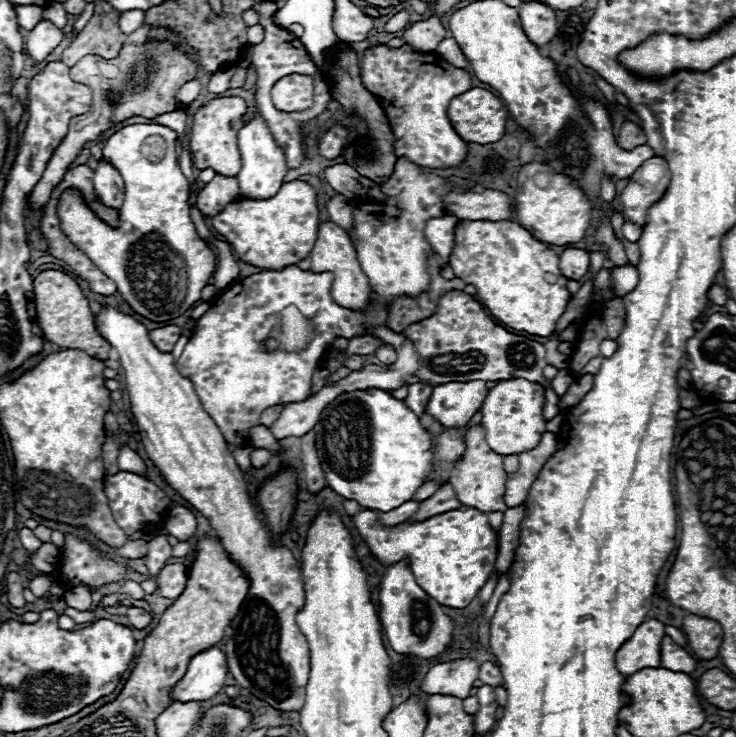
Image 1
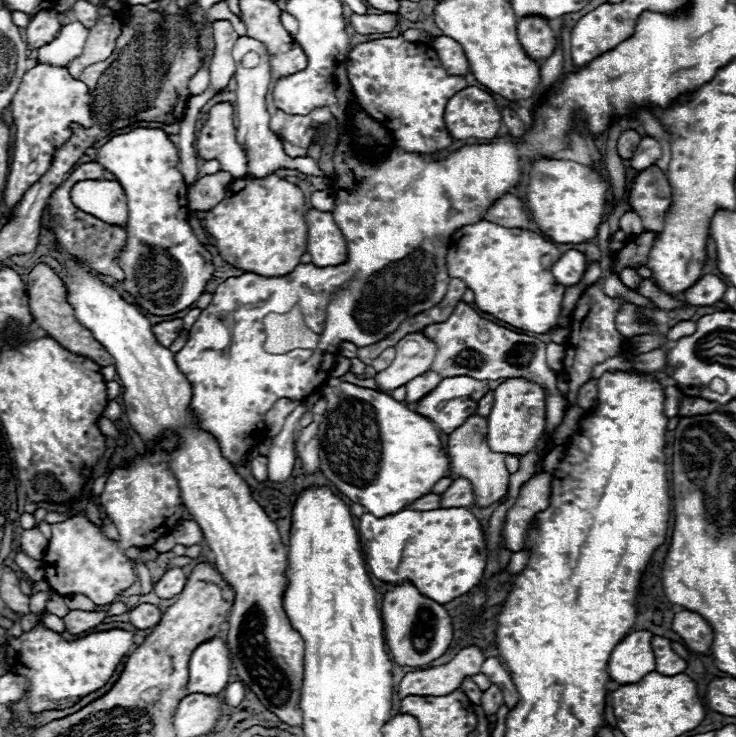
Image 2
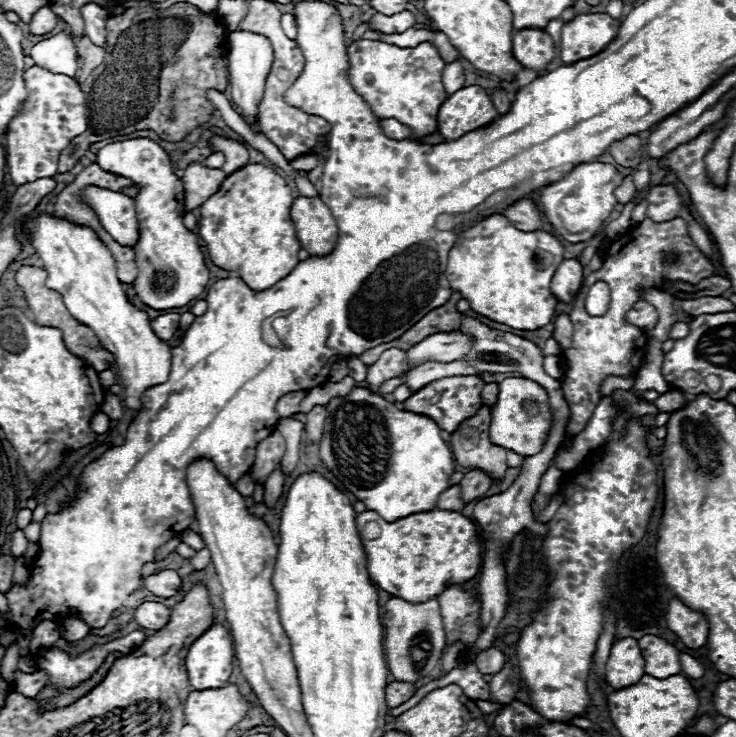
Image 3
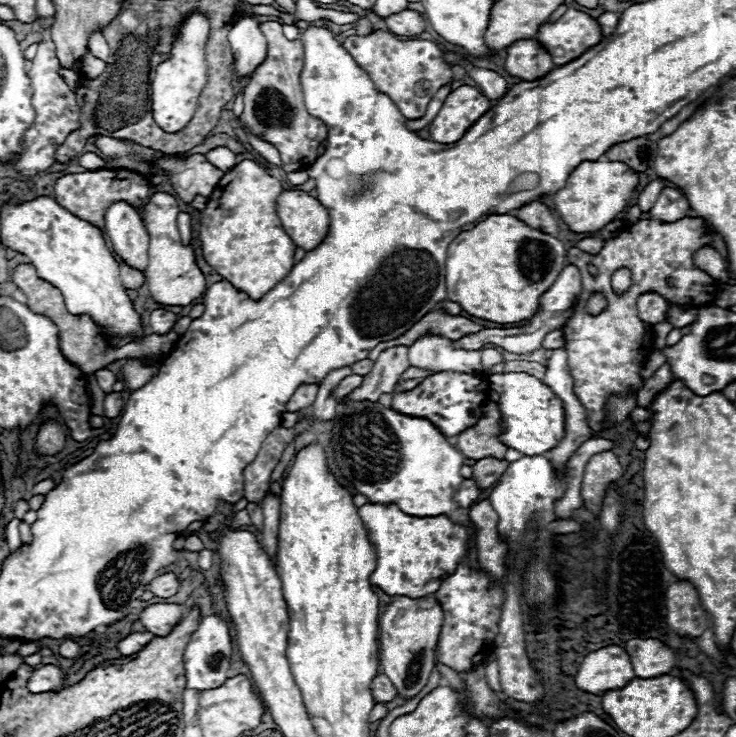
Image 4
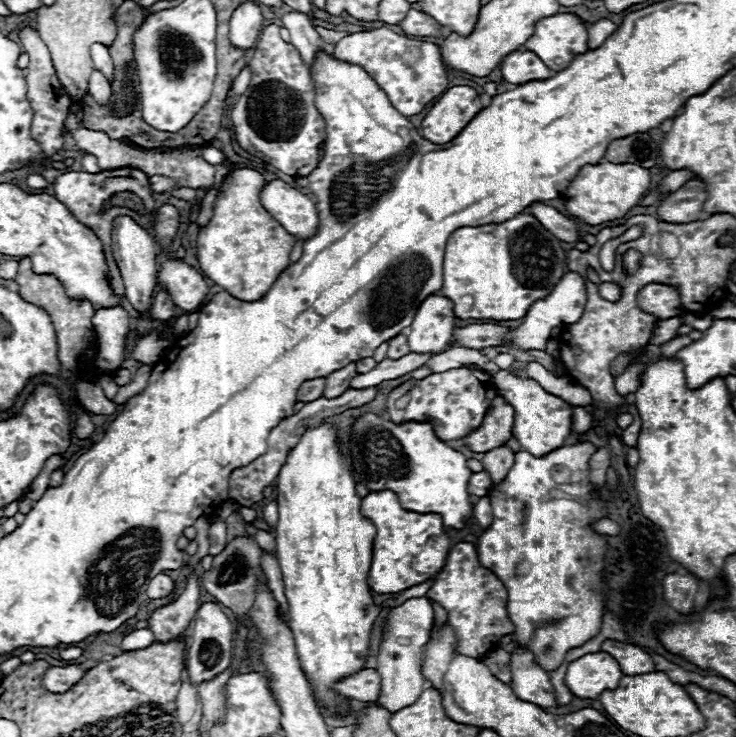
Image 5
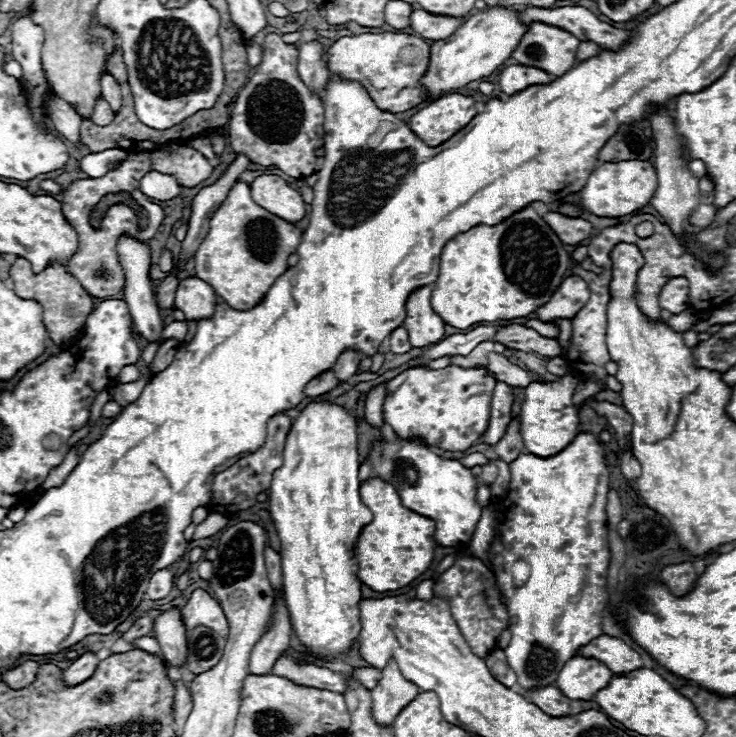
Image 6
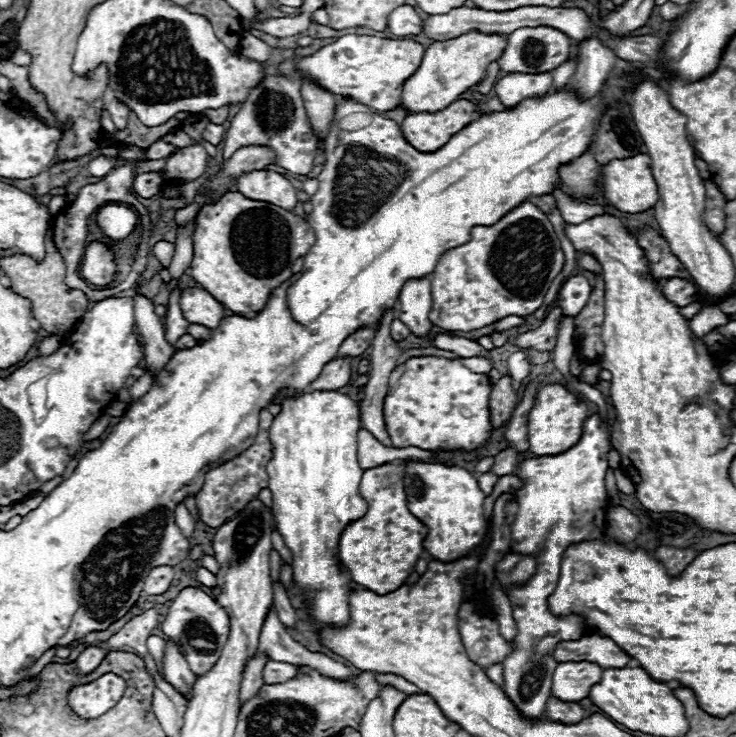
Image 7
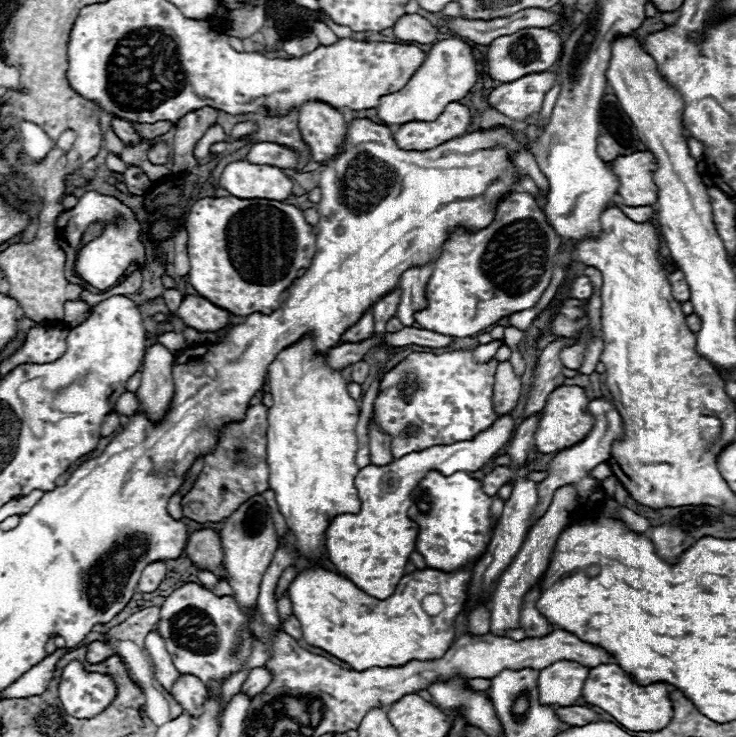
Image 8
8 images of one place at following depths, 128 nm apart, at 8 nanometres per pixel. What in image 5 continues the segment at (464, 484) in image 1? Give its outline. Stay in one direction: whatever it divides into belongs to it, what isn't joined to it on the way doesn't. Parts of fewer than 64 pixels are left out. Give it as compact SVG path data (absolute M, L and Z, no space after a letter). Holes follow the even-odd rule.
M496 396L482 420L482 424L464 436L466 448L472 452L488 452L492 448L504 446L512 436L514 424L514 408L504 402L504 398Z

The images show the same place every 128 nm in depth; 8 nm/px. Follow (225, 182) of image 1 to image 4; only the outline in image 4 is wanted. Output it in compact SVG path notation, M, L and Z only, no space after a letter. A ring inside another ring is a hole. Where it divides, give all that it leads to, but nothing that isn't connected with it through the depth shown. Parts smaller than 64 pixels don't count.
M194 154L194 156L188 156L186 160L172 160L172 158L168 158L168 160L154 160L152 166L160 166L160 168L164 168L168 172L168 178L174 184L176 194L186 204L190 204L198 194L208 198L214 192L214 188L218 186L220 178L224 176L224 172L220 168L212 166L206 160L204 154ZM184 172L192 172L194 174L192 176L192 184L188 188L182 188L180 180L178 180L178 176L184 174Z

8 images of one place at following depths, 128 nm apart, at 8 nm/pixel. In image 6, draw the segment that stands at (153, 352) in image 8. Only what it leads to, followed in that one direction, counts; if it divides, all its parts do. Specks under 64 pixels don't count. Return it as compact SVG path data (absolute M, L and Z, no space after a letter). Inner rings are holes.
M122 234L116 242L116 254L120 260L120 266L124 270L126 282L124 282L124 302L128 304L130 316L134 320L134 328L148 338L150 342L160 338L160 332L164 328L162 318L160 318L160 308L156 306L156 294L154 294L154 286L150 282L150 246L146 242L140 242L128 234Z

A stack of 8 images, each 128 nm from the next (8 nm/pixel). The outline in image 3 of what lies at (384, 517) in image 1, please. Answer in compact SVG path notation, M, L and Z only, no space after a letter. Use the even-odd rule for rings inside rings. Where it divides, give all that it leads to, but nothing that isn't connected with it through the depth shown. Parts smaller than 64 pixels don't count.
M452 486L452 488L444 490L444 492L438 496L436 508L440 508L440 510L462 510L464 504L462 504L462 500L460 500L460 488L458 488L458 486Z

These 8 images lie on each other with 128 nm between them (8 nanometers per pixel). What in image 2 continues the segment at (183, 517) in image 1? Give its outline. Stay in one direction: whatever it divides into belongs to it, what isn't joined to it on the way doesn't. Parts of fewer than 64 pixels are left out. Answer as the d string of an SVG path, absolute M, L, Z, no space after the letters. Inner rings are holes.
M180 520L178 526L172 530L172 536L174 536L176 544L192 546L192 544L200 544L202 530L194 520Z

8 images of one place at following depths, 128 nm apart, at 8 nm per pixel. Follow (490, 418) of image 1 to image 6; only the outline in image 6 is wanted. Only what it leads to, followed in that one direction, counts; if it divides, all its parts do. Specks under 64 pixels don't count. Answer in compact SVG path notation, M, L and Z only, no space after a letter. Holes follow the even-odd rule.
M569 371L560 382L546 382L546 384L530 382L524 388L524 400L520 410L520 434L530 454L536 454L542 458L558 454L576 438L580 416L572 404L572 394L579 380L578 373Z

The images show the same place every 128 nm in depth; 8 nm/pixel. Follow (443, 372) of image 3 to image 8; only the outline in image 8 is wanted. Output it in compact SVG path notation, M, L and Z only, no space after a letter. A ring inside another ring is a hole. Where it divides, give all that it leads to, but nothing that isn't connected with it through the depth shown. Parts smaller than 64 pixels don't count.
M432 264L422 266L422 268L410 268L408 272L402 274L398 288L400 288L400 304L396 310L396 318L404 324L404 326L412 326L414 314L418 310L424 310L428 306L426 302L426 284L432 276Z

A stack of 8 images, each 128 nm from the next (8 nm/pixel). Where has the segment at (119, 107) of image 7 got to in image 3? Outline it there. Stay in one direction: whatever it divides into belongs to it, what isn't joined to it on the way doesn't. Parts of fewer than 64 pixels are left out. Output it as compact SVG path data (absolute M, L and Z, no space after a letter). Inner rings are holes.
M84 4L82 6L82 18L84 18L84 34L94 44L104 44L106 40L106 18L108 10L100 8L96 4Z

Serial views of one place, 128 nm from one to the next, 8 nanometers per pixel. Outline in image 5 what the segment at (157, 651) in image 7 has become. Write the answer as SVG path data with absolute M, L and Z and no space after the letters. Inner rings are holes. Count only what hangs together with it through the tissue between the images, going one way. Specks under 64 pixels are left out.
M144 628L144 630L134 630L134 632L130 632L130 634L122 640L120 648L122 648L124 652L142 650L142 648L154 644L154 642L156 642L156 640L154 640L154 634L152 634L148 628Z

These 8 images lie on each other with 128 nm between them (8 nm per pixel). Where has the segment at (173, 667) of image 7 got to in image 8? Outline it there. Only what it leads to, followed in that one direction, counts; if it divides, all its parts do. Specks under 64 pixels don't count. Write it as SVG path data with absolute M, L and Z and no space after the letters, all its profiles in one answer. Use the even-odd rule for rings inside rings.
M180 674L170 692L188 714L198 716L202 712L202 704L206 698L206 686L200 678L192 674Z

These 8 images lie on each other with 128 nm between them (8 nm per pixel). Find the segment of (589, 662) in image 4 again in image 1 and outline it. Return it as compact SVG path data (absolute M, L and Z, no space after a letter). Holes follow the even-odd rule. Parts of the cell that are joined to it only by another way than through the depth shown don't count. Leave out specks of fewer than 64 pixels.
M650 618L642 622L616 652L616 668L624 676L630 676L640 668L658 668L664 636L664 624L660 620Z

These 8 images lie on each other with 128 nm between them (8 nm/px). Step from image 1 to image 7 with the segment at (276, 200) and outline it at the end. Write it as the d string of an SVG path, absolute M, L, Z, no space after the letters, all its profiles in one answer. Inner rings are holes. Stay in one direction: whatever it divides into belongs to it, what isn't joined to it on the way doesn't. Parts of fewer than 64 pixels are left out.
M226 192L218 204L202 208L198 214L198 224L194 232L194 258L190 264L190 276L206 288L220 304L224 304L234 314L260 312L264 308L272 288L280 286L288 276L292 276L292 264L298 256L304 256L314 244L310 226L304 218L278 208L268 202L250 200L240 192Z

